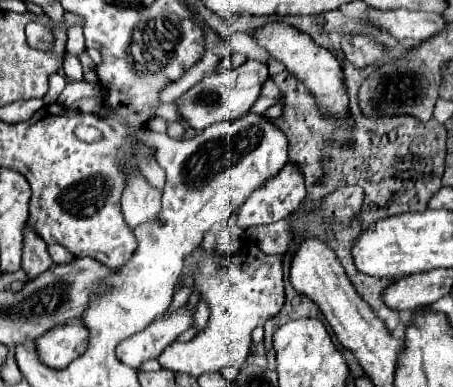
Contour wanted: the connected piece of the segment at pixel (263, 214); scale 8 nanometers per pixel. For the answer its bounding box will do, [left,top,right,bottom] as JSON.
[237,162,305,228]

